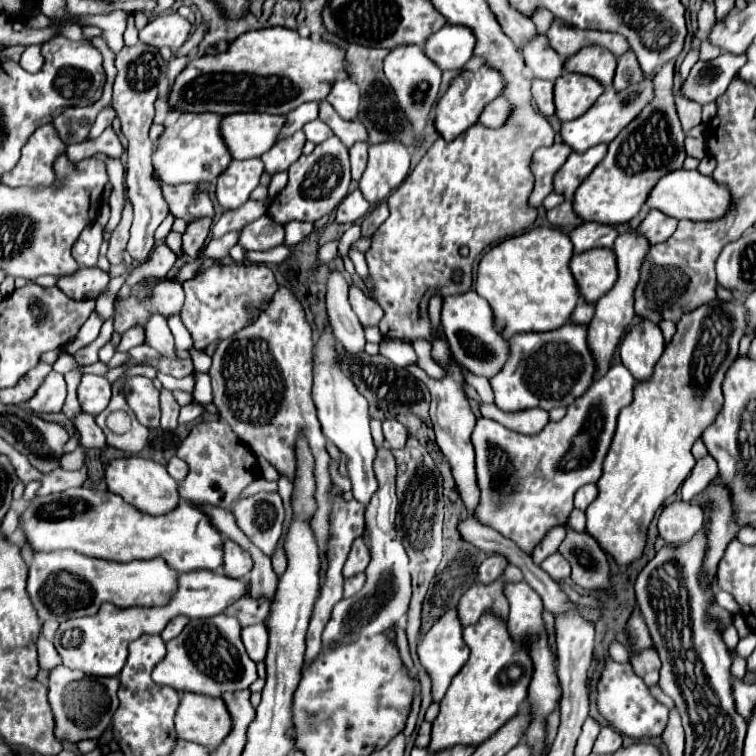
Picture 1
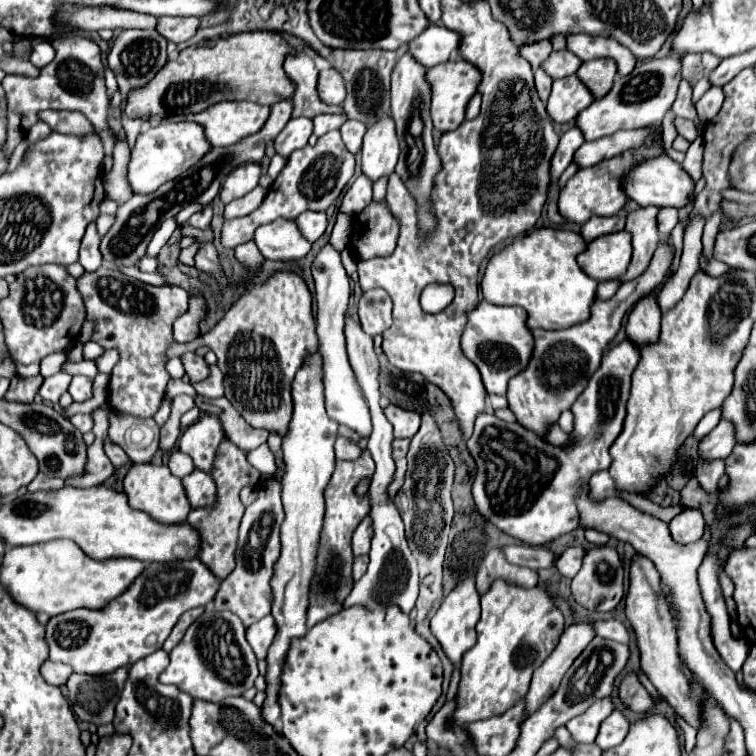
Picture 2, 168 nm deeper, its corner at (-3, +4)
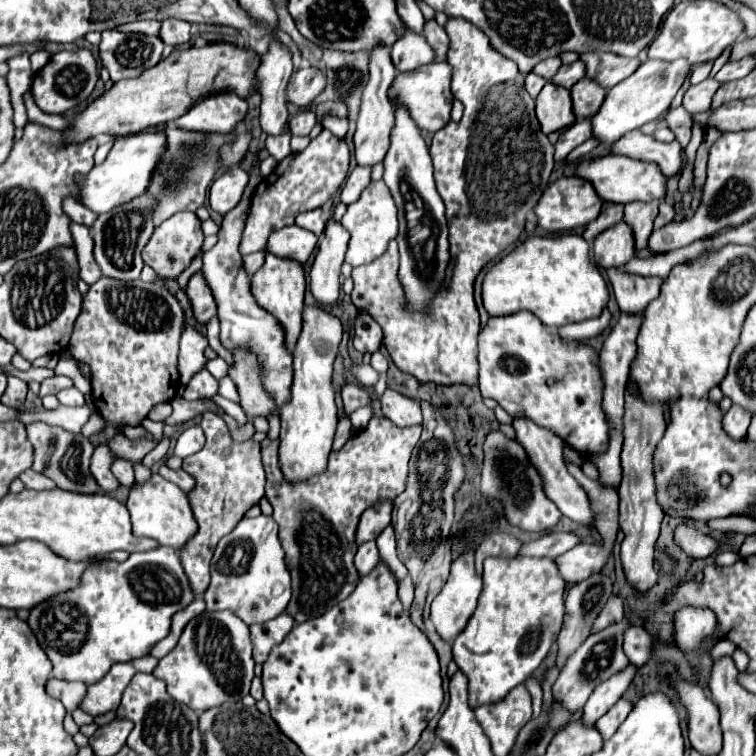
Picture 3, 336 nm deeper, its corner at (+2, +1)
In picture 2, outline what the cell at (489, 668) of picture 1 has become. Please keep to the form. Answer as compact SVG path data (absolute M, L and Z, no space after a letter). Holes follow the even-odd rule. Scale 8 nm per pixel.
M501 580L493 582L489 592L481 598L481 618L477 622L477 644L463 656L461 662L461 682L459 690L455 696L455 712L453 712L453 724L465 726L469 722L479 722L487 720L493 716L501 716L509 708L517 704L517 700L523 700L529 684L533 670L539 668L545 658L555 650L559 636L563 632L563 614L553 606L549 600L545 588L519 588L505 584Z

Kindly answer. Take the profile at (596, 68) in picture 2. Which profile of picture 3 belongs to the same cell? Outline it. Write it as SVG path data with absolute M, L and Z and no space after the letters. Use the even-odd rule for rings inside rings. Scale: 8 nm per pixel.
M584 77L580 83L576 83L576 87L570 89L570 95L572 95L572 111L580 121L580 119L590 119L590 115L594 115L602 107L606 89L596 87L596 83Z

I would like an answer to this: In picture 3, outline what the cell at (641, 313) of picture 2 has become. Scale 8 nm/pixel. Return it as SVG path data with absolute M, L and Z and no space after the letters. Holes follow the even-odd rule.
M622 267L606 269L616 301L624 313L642 313L660 293L662 279L626 273Z

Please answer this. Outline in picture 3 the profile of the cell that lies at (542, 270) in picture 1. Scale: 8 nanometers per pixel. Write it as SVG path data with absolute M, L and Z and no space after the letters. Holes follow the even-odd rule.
M576 233L556 237L528 237L502 261L498 261L484 277L484 307L492 317L518 311L534 313L544 325L558 329L568 323L594 319L608 305L608 287L590 261L590 243Z

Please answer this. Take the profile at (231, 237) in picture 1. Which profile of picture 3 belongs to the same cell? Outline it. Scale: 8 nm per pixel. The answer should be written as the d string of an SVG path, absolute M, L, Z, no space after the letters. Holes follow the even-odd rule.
M322 129L322 133L312 139L302 153L292 153L284 161L280 161L278 167L266 179L262 179L262 183L254 191L252 211L242 233L240 253L248 255L254 251L266 251L266 243L272 231L292 225L298 213L322 207L346 179L348 165L348 145L336 135L332 135L328 129Z

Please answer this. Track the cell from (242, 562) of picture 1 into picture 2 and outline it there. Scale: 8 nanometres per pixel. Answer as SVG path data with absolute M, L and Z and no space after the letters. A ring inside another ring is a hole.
M227 438L223 440L219 452L217 452L217 462L213 464L213 480L217 484L217 504L213 508L197 508L189 512L189 524L197 526L201 532L201 562L205 562L215 576L225 580L233 568L235 568L235 550L237 550L238 529L243 516L245 506L239 500L239 492L243 486L251 484L263 484L269 480L269 476L259 474L253 466L247 462L247 452L239 450L233 442Z

